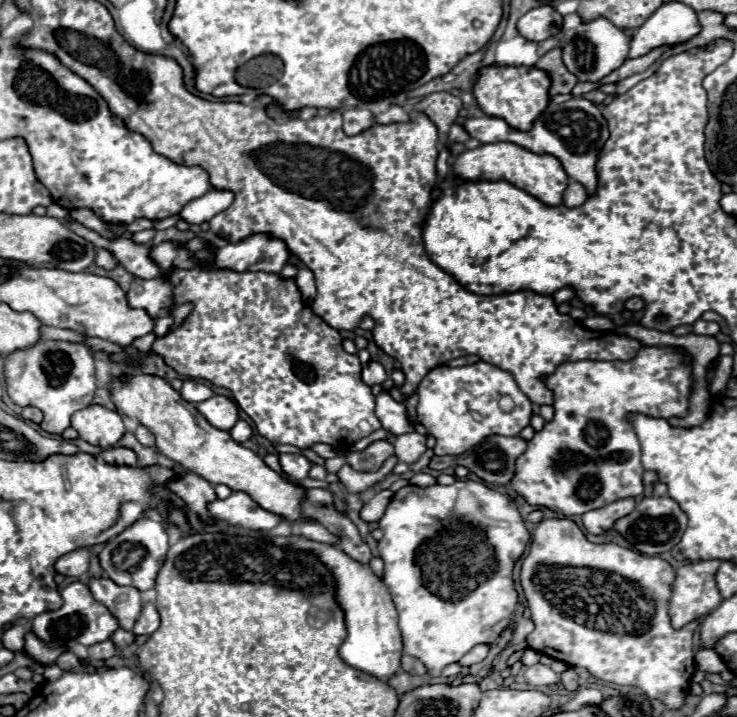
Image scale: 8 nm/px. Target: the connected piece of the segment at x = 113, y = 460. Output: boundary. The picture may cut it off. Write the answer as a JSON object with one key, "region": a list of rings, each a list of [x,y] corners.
{"region":[[[113,446],[107,450],[99,452],[99,458],[103,458],[109,464],[127,464],[127,466],[137,466],[137,456],[131,448],[123,448],[123,446]]]}

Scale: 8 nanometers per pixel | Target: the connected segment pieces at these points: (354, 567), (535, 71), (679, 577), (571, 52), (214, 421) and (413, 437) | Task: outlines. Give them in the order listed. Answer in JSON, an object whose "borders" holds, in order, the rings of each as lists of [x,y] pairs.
{"borders":[[[[267,536],[277,546],[289,546],[291,550],[311,550],[315,552],[321,562],[325,562],[337,580],[337,602],[345,610],[345,624],[347,624],[347,638],[343,640],[339,648],[339,656],[353,668],[371,674],[383,682],[387,682],[391,676],[397,674],[401,668],[401,652],[403,652],[403,640],[397,626],[397,610],[395,604],[385,588],[385,584],[371,572],[367,564],[361,564],[353,558],[349,558],[341,548],[313,542],[301,536]]],[[[487,66],[479,70],[479,78],[477,78],[477,84],[473,86],[473,94],[479,108],[487,116],[503,118],[515,130],[527,130],[549,104],[549,86],[551,86],[551,80],[547,72],[539,68]]],[[[701,560],[701,562],[691,562],[675,570],[675,584],[671,586],[671,600],[669,600],[669,616],[671,616],[671,626],[675,630],[683,628],[685,624],[699,620],[701,616],[707,616],[711,610],[715,610],[721,602],[721,594],[715,584],[715,572],[719,568],[719,560]]],[[[577,14],[565,16],[561,48],[563,48],[565,66],[581,82],[599,82],[609,72],[619,68],[627,60],[627,52],[629,52],[629,44],[627,44],[627,38],[625,38],[623,30],[615,28],[605,18],[597,18],[597,20],[589,22],[589,24],[583,24]]],[[[215,394],[209,400],[197,404],[197,410],[207,418],[207,422],[219,430],[231,430],[239,420],[239,408],[227,396]]],[[[407,432],[407,434],[397,436],[393,446],[395,446],[395,456],[407,464],[413,464],[427,450],[425,436],[417,434],[417,432]]]]}

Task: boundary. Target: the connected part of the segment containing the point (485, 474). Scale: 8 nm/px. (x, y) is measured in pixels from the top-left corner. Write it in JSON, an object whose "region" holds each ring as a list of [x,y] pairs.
{"region":[[[491,436],[461,456],[435,456],[429,468],[445,470],[451,464],[461,464],[489,484],[505,486],[511,482],[515,474],[515,460],[525,452],[525,446],[527,442],[519,436]]]}

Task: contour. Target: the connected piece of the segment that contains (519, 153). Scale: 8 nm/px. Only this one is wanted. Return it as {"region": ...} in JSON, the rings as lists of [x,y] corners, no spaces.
{"region":[[[513,142],[481,144],[475,150],[465,150],[453,164],[453,174],[463,180],[507,180],[513,186],[529,192],[547,206],[559,206],[563,202],[563,190],[567,188],[569,176],[561,162],[551,154],[535,154]]]}

